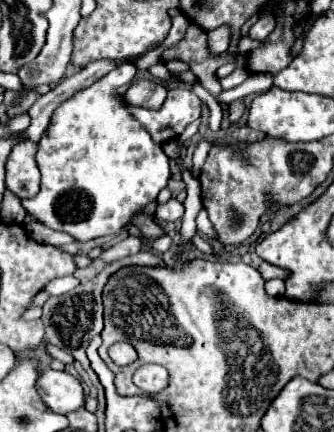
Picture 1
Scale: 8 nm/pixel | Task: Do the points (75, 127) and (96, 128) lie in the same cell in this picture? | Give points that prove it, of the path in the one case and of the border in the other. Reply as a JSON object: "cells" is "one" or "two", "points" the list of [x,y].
{"cells":"one","points":[[97,127]]}

